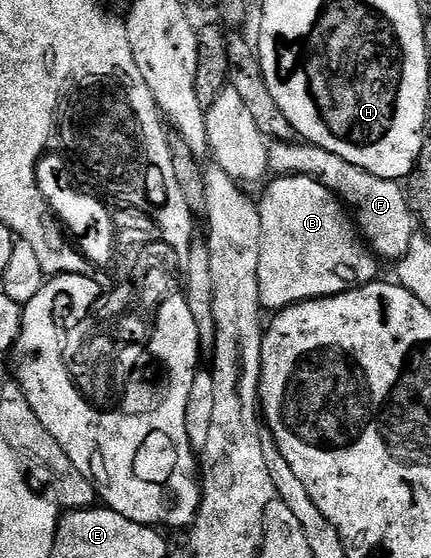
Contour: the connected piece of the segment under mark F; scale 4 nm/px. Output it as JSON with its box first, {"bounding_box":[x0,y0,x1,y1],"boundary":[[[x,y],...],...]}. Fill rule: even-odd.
{"bounding_box":[269,140,415,262],"boundary":[[[279,140],[269,144],[269,172],[277,176],[309,176],[312,180],[317,180],[323,186],[327,186],[327,190],[336,194],[351,213],[366,245],[382,261],[385,259],[396,262],[403,254],[407,254],[407,246],[415,234],[415,217],[409,211],[405,201],[405,189],[398,181],[379,178],[375,174],[347,162],[347,158],[339,158],[339,154],[331,154],[331,150],[323,150],[314,144],[294,142],[293,140]]]}

